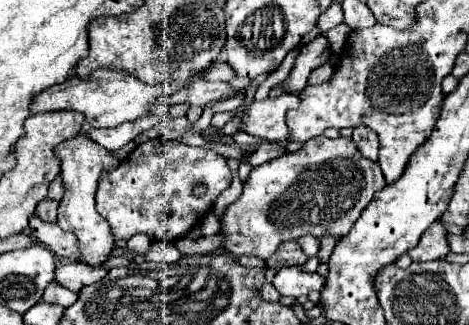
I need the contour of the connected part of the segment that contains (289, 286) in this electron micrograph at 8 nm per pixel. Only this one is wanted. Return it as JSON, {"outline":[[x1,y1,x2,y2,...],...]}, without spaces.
{"outline":[[294,267,294,269,280,269,272,285,280,291,280,295,298,299,300,295,308,295,310,291,320,291,324,283,326,283,324,275,308,273,302,271,302,267]]}

